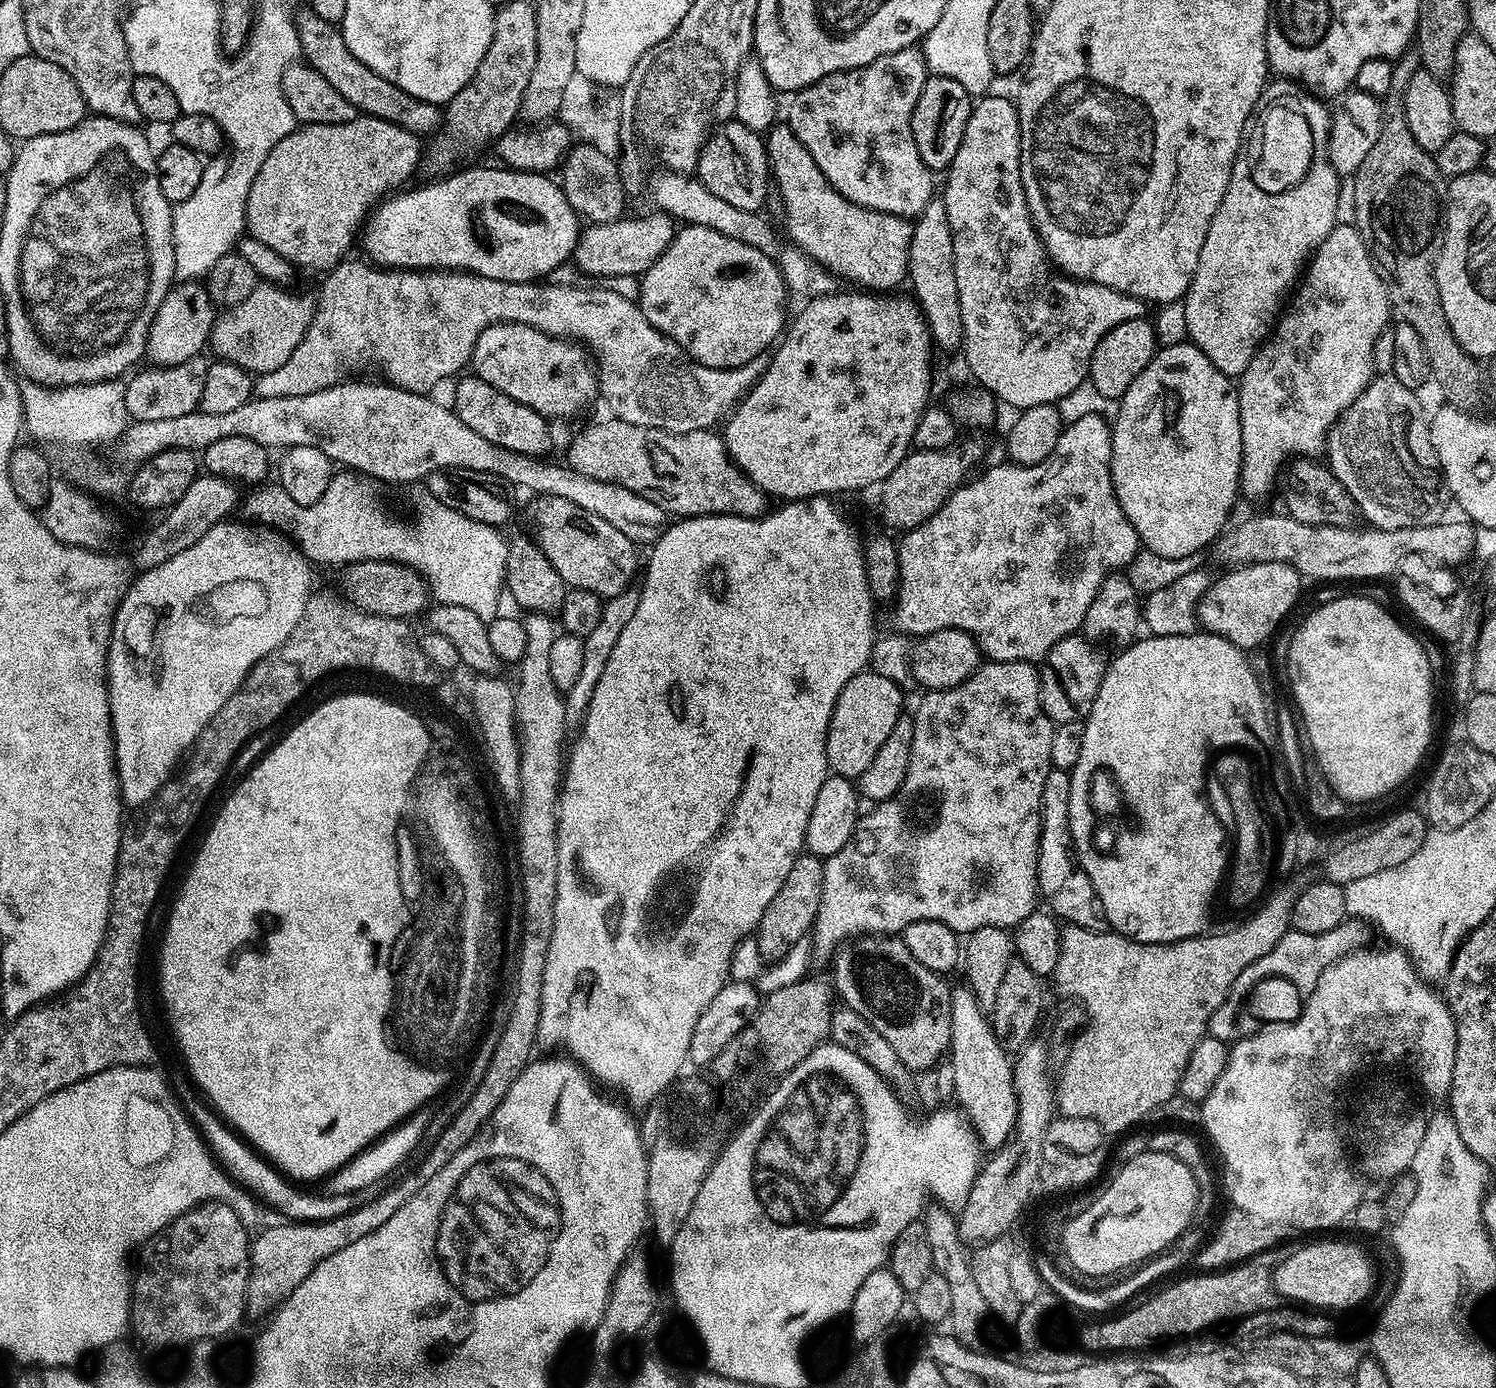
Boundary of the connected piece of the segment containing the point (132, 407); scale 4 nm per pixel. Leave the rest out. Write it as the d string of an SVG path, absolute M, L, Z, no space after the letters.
M201 354L186 358L186 362L178 362L165 368L148 366L145 372L137 371L132 374L137 376L129 375L124 386L124 401L129 417L133 421L158 422L161 418L178 418L181 414L197 411L210 363L209 357L206 357L207 355Z

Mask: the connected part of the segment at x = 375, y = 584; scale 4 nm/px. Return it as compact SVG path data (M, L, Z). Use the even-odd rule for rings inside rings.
M359 560L343 569L345 597L363 610L390 618L413 618L425 611L430 604L430 585L414 568L395 564L392 560Z

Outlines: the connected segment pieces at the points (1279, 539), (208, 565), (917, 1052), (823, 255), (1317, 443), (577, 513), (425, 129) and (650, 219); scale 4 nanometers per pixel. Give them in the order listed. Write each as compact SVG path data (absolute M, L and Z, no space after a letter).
M1287 514L1281 516L1252 516L1244 520L1240 525L1229 527L1215 541L1216 556L1224 566L1243 566L1245 564L1257 564L1258 562L1282 562L1294 566L1294 570L1301 577L1312 580L1376 580L1379 576L1391 577L1399 569L1402 558L1411 556L1424 556L1433 564L1445 566L1457 566L1476 548L1476 532L1467 519L1445 519L1438 524L1430 526L1414 526L1402 530L1382 530L1371 526L1351 526L1339 528L1338 526L1306 525L1298 522Z
M255 522L232 523L215 524L205 536L194 542L194 546L190 546L190 550L182 550L182 554L174 554L174 558L141 571L129 583L124 601L120 603L120 609L116 612L112 623L112 640L108 644L108 705L112 715L112 742L116 753L116 773L120 779L120 798L127 807L129 804L130 807L139 809L156 797L160 787L172 779L182 757L195 744L210 718L214 718L214 714L218 714L225 702L240 689L240 683L248 677L249 670L259 660L283 646L306 610L306 602L313 591L314 568L304 557L304 553L285 533L277 532L275 528L265 528L263 524Z
M895 935L857 936L835 953L832 966L839 999L841 996L847 1007L862 1014L882 1034L913 1073L924 1072L945 1059L952 1029L952 988L941 973L926 970L915 960L903 939Z
M777 122L768 129L764 148L768 152L768 166L775 191L780 197L783 219L788 219L786 236L810 258L814 258L828 272L833 272L841 281L853 280L853 285L876 294L896 290L908 278L908 259L910 258L911 219L878 210L870 210L850 202L838 190L828 185L828 179L818 170L818 162L810 158L810 150L798 142L794 130L787 122Z
M1337 224L1336 227L1330 230L1328 237L1321 242L1319 248L1316 249L1306 271L1303 273L1302 279L1299 281L1298 287L1295 289L1294 295L1291 297L1290 303L1287 305L1286 311L1275 321L1274 331L1261 344L1260 349L1256 352L1256 357L1250 362L1250 366L1246 366L1246 370L1238 377L1236 397L1238 398L1238 410L1242 422L1240 490L1245 497L1248 495L1252 500L1260 500L1263 496L1270 495L1272 487L1277 487L1278 477L1289 458L1316 458L1325 451L1328 443L1328 431L1331 430L1333 422L1362 395L1368 383L1374 378L1374 342L1378 342L1380 335L1389 327L1388 316L1390 317L1388 291L1382 282L1376 261L1373 260L1372 253L1368 250L1368 243L1364 241L1355 224Z
M537 495L532 501L533 504L528 508L528 516L532 519L531 535L542 550L542 554L550 558L554 570L558 570L568 588L590 590L596 596L607 598L622 594L630 587L633 583L632 575L636 572L636 552L638 552L637 545L633 544L630 538L620 534L605 519L598 518L597 514L582 510L580 506L564 498Z
M311 10L303 11L297 11L294 16L303 59L309 68L322 74L322 78L326 78L326 82L330 82L330 86L334 86L334 90L338 90L338 94L342 94L342 98L346 98L346 102L350 102L350 106L354 106L357 113L382 118L386 122L394 122L394 126L402 126L402 130L410 130L410 134L421 138L431 137L440 131L442 127L441 105L422 102L418 98L414 98L414 94L406 94L406 90L402 90L398 86L394 86L394 82L382 78L382 74L374 74L374 70L370 70L370 66L366 66L366 62L358 62L358 58L354 58L354 54L350 54L350 46L346 46L343 31L337 25L326 22L326 18L318 18L318 14L314 14Z
M659 210L653 213L638 218L623 216L619 220L587 225L575 246L573 263L580 271L605 280L643 275L668 249L676 233L676 222L669 214Z

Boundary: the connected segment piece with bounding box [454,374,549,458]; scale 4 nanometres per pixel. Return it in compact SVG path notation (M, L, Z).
M475 374L461 375L456 382L455 414L462 418L462 422L466 422L466 426L470 426L470 430L474 430L474 434L482 434L486 442L516 451L518 454L537 458L545 455L543 452L548 448L549 424L546 417L535 412L530 406L522 406L522 402L514 402L510 394L494 390L490 382L482 382L482 378Z

